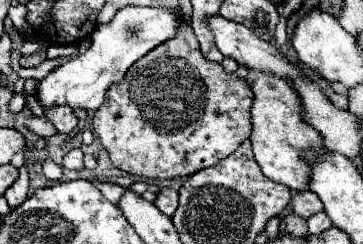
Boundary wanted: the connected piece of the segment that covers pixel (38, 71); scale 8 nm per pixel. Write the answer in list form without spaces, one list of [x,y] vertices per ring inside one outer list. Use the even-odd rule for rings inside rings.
[[[62,56],[62,58],[54,58],[54,60],[44,60],[40,66],[34,66],[34,68],[20,68],[18,70],[18,76],[20,78],[36,78],[36,80],[42,80],[42,78],[46,78],[46,74],[50,72],[50,70],[54,70],[56,66],[60,66],[60,64],[64,64],[68,58],[66,56]]]

